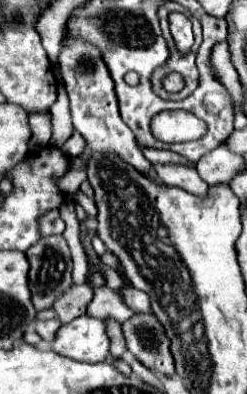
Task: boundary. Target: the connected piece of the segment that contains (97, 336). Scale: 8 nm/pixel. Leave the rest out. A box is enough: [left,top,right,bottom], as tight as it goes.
[51,315,109,361]

